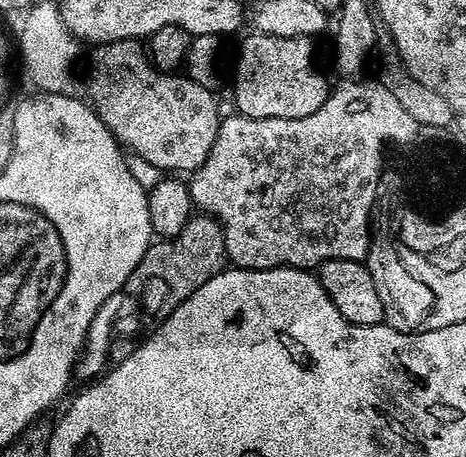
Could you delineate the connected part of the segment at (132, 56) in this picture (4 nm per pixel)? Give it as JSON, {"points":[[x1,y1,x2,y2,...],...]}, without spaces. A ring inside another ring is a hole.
{"points":[[117,40,111,44,99,44,91,52,94,53,90,56,88,100,119,145,125,146,131,153,152,162,152,165,167,173,193,174,204,162,204,158,208,158,212,142,216,142,220,115,218,116,218,104,214,101,215,93,200,86,185,74,161,72,155,68,143,45,137,40]]}

